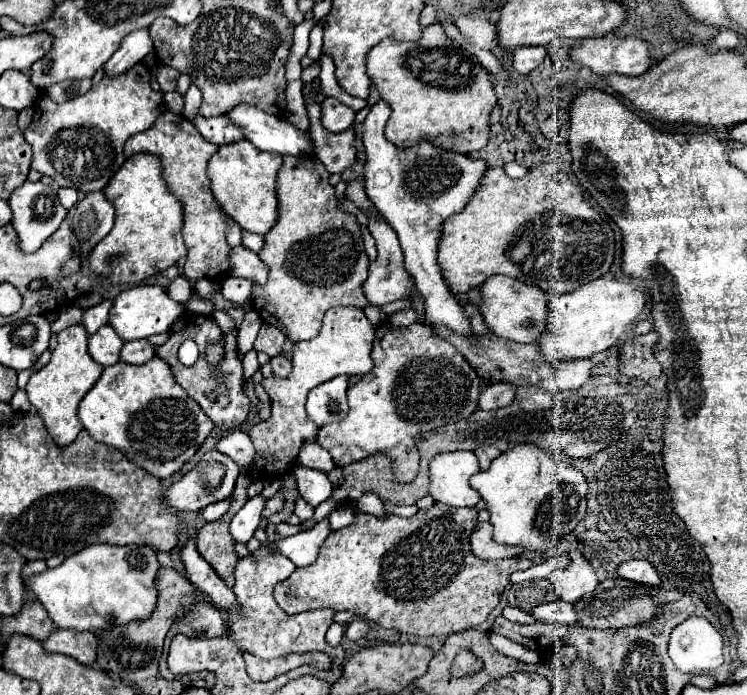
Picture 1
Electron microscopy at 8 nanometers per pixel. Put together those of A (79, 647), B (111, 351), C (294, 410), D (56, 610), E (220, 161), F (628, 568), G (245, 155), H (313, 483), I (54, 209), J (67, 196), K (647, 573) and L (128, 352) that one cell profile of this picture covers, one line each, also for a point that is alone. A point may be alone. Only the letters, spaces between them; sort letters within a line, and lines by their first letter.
A
B
C
D
E G
F K
H
I
J
L

